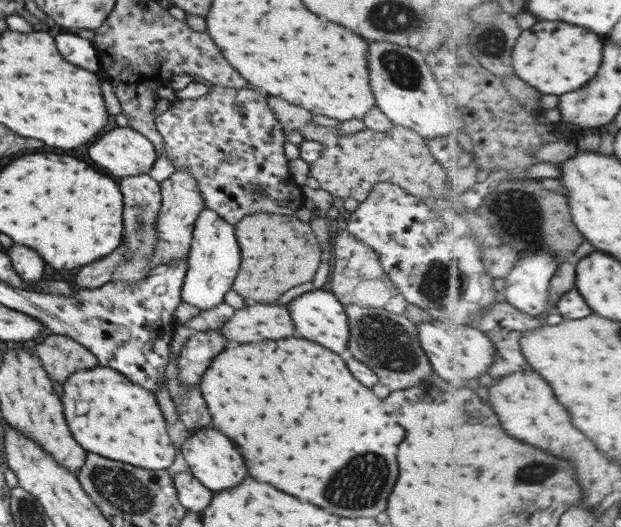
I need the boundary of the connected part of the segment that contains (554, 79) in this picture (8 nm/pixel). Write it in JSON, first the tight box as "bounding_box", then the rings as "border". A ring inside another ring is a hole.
{"bounding_box":[514,22,604,94],"border":[[[540,22],[524,30],[514,52],[514,68],[522,78],[544,94],[568,94],[584,88],[600,72],[604,62],[604,40],[596,32],[568,22]]]}

